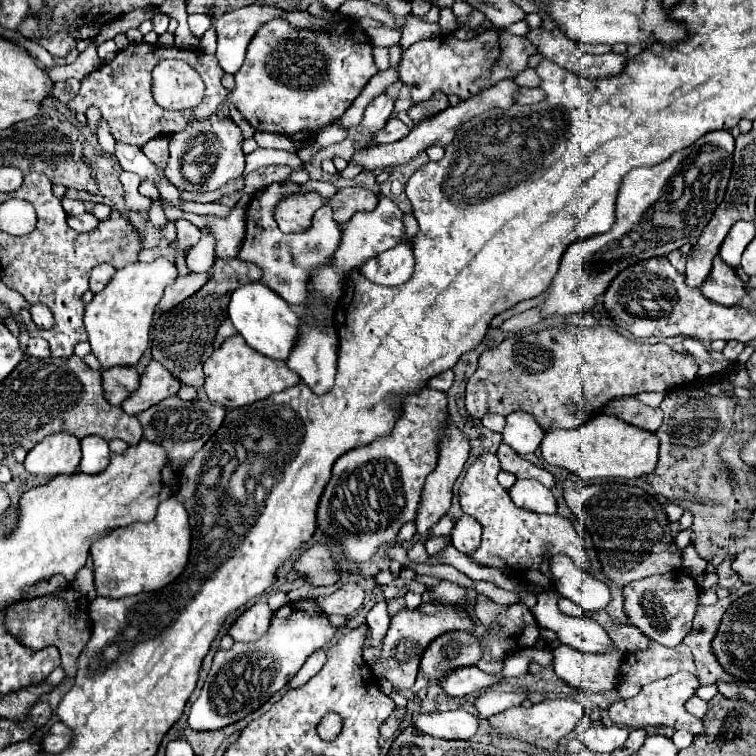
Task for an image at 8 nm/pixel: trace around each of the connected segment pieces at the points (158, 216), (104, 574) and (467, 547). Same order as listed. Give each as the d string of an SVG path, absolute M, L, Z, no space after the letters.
M154 200L151 204L149 218L152 224L160 230L166 223L169 222L161 207L160 201Z
M170 496L158 504L156 518L152 522L134 522L130 526L112 530L104 538L98 538L90 556L94 560L94 586L96 594L104 598L126 598L140 592L160 590L176 580L190 552L190 524L184 506Z
M462 514L462 518L456 522L452 530L452 546L464 554L472 554L480 546L482 526L474 516Z

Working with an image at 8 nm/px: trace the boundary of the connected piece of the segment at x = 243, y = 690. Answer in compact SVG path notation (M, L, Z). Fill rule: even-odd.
M312 598L288 602L274 612L270 630L258 642L236 642L230 650L218 650L204 688L190 708L188 726L196 732L220 730L252 714L272 694L284 688L288 680L302 668L306 658L334 638L334 632L336 630L328 624L328 616Z

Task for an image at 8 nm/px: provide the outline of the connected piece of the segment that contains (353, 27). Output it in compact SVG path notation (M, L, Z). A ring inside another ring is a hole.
M278 16L260 26L260 30L250 40L246 62L234 74L236 88L228 92L224 106L218 108L216 114L220 118L230 118L230 108L236 108L256 132L274 132L294 138L300 132L324 128L326 124L340 118L376 72L378 68L372 58L370 38L354 18L340 18L330 28L310 30L292 26L286 22L286 18Z

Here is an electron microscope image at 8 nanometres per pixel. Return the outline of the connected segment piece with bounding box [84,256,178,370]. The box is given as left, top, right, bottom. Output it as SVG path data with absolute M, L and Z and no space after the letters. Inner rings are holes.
M158 256L154 262L134 262L128 264L112 276L112 280L106 284L106 288L98 294L94 294L92 302L86 306L86 330L88 330L88 342L92 346L92 354L102 364L102 370L112 366L132 366L140 360L140 356L146 352L150 342L150 324L156 304L162 298L164 288L174 282L178 276L176 266L164 258Z

